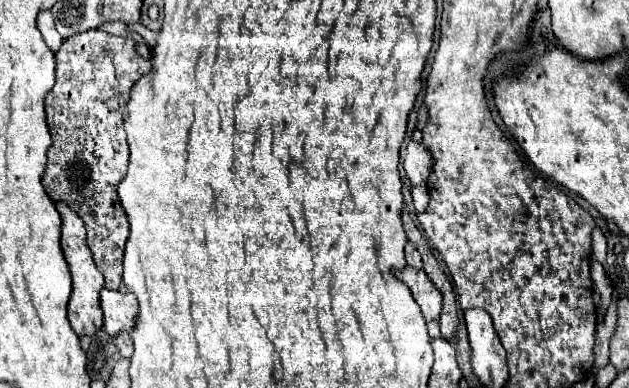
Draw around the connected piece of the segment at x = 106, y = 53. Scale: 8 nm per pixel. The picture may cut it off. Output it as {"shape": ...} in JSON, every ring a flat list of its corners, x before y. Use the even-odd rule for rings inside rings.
{"shape":[[89,30,67,38,55,54,57,80,45,98,45,116,53,144,47,150,47,166,41,182,53,202,67,204,83,218,87,228,87,246,91,248,93,260,105,278,105,288,109,290,117,290,123,282,121,260,129,238,129,222,117,196,117,184,123,180,129,160,129,146,123,130,123,108,129,100,131,86,151,68,151,60,141,58,135,52,135,46,133,38,121,38,101,30]]}

